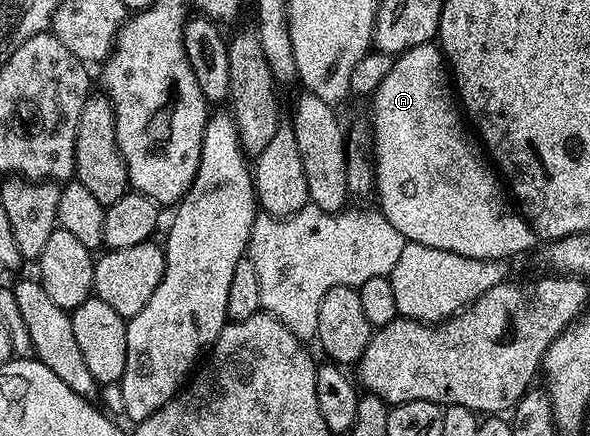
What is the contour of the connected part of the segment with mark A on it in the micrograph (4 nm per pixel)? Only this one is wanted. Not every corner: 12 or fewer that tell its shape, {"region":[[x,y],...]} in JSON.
{"region":[[441,46],[373,91],[374,185],[408,243],[536,244],[460,110]]}

